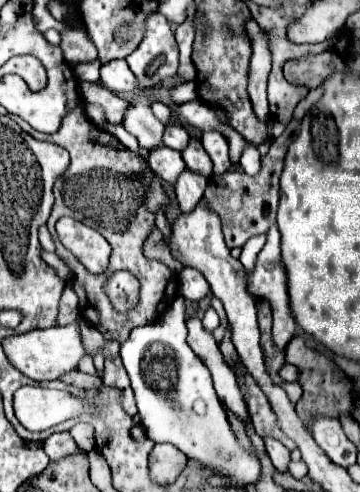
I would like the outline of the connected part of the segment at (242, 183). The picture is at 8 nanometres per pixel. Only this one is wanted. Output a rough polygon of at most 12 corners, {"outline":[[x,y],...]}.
{"outline":[[300,121],[272,139],[256,177],[212,175],[204,203],[228,249],[276,225],[280,175]]}

